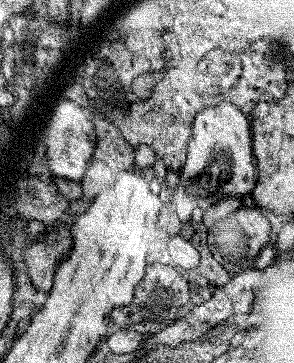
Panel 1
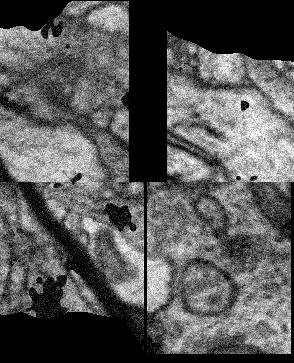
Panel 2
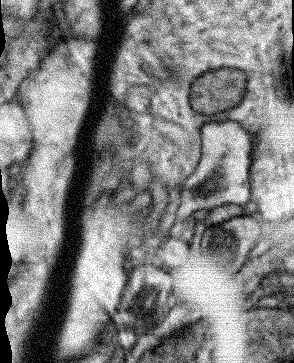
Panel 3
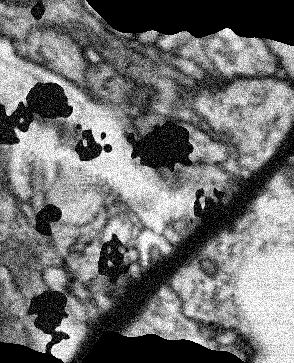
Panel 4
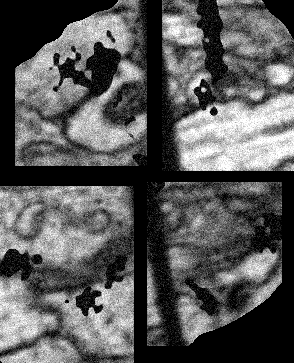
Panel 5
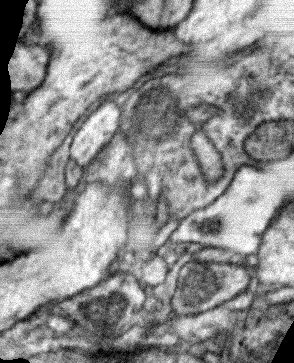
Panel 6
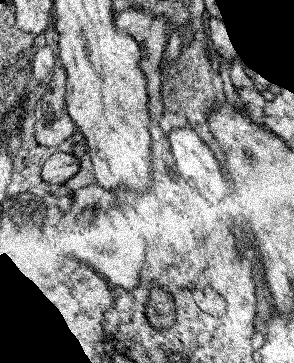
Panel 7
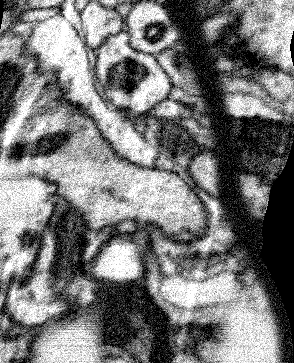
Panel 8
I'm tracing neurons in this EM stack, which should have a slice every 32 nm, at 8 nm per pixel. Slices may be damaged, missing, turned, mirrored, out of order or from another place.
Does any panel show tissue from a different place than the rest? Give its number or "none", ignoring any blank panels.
8

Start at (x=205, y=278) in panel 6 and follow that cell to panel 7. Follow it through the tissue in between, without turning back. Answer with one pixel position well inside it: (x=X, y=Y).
(x=21, y=216)

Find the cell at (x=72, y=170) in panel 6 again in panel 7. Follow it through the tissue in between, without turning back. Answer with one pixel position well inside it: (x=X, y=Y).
(x=168, y=121)

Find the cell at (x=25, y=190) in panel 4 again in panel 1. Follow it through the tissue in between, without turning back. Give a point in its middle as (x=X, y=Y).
(x=126, y=341)

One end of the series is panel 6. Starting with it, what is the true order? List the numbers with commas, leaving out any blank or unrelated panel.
6, 3, 2, 1, 5, 7, 4

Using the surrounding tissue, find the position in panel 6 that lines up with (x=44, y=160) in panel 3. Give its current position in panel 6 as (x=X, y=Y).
(x=44, y=97)

